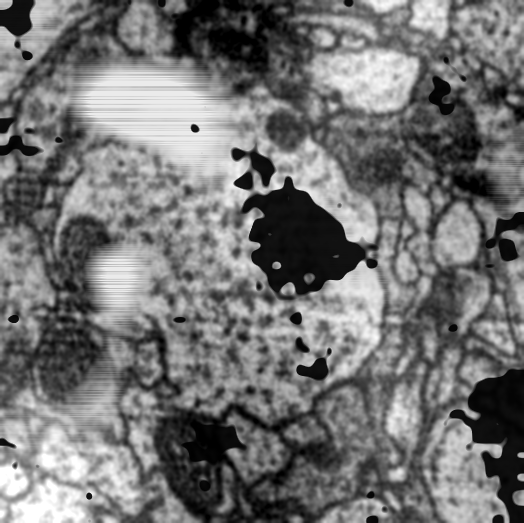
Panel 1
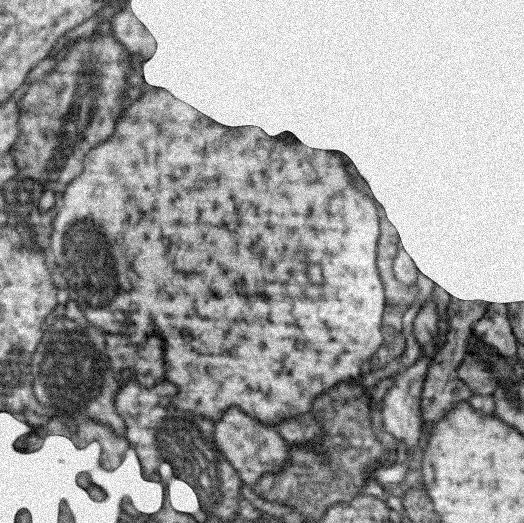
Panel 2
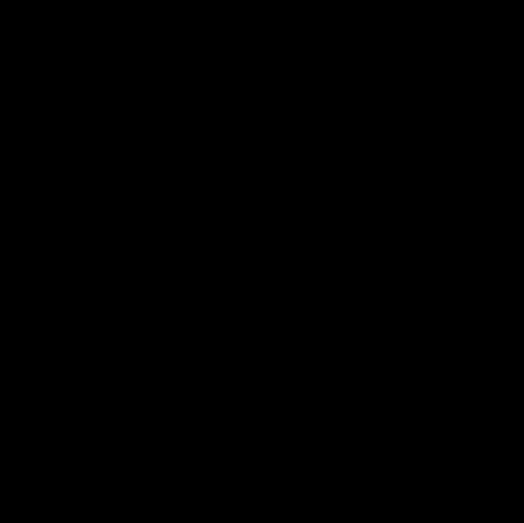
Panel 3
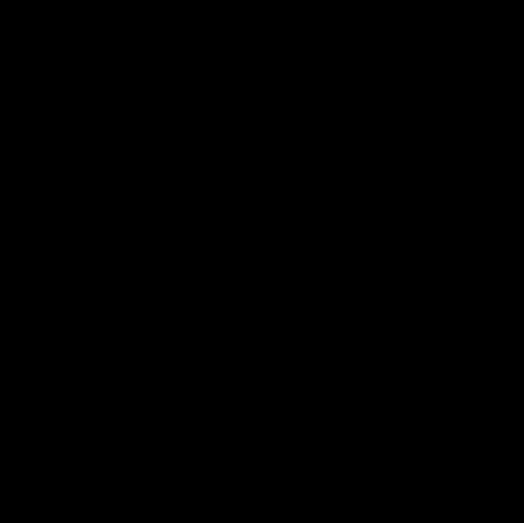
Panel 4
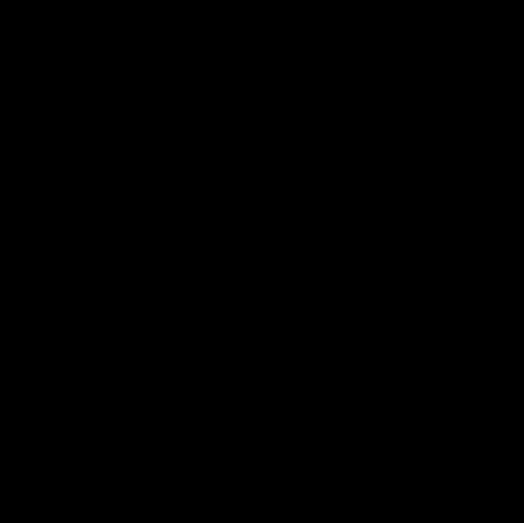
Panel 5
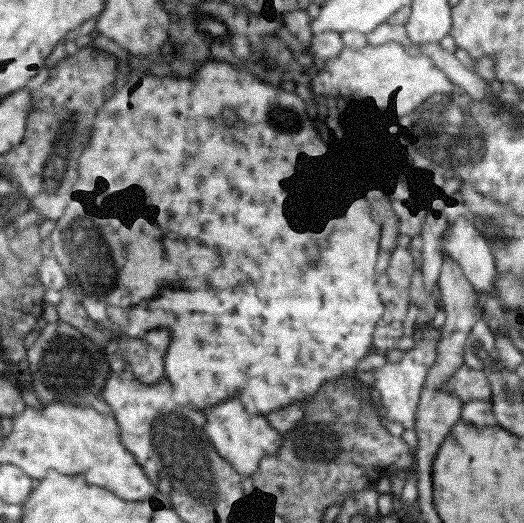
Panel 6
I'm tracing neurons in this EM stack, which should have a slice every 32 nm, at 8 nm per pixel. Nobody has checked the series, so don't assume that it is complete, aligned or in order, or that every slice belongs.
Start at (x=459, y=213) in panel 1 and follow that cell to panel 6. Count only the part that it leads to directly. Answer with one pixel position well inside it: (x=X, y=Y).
(x=464, y=244)

